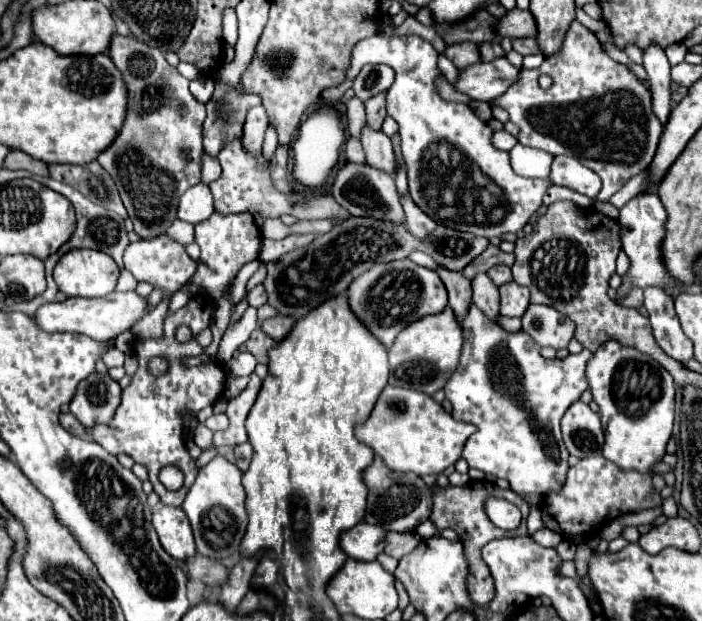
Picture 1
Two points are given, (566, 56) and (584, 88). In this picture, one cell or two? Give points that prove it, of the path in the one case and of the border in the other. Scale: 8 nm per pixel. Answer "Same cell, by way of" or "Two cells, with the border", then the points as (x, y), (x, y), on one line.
Same cell, by way of (583, 64)

